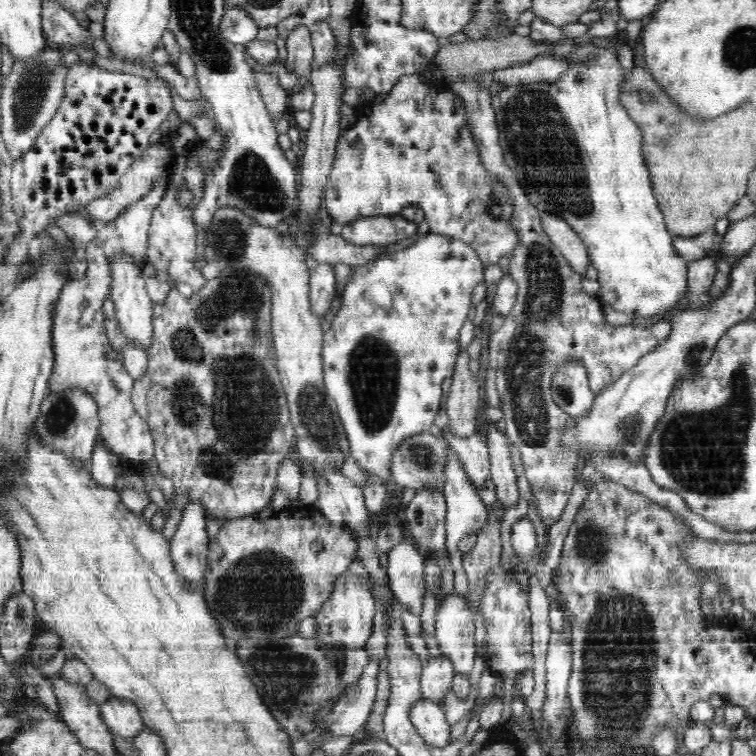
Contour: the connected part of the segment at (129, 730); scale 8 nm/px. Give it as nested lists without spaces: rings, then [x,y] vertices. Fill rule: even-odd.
[[[113,697],[106,700],[100,705],[100,714],[115,737],[133,738],[146,728],[138,707],[126,699]]]

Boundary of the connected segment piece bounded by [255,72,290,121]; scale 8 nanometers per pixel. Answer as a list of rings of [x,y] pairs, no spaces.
[[[255,72],[255,78],[256,87],[258,87],[271,117],[274,121],[282,119],[284,111],[289,106],[288,96],[290,92],[279,85],[277,75]]]

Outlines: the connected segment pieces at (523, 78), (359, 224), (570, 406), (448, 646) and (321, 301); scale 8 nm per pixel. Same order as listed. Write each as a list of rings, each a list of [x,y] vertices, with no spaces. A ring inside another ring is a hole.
[[[538,57],[530,62],[494,71],[499,84],[521,85],[531,82],[556,82],[570,69],[570,63],[556,57]]]
[[[399,214],[375,215],[356,219],[344,225],[341,232],[342,237],[352,244],[366,246],[375,244],[385,246],[409,235],[417,234],[418,224],[406,220]]]
[[[567,361],[558,366],[550,386],[555,404],[572,418],[588,414],[595,396],[586,367],[581,362]]]
[[[456,593],[446,596],[435,616],[435,638],[442,654],[454,663],[456,674],[466,677],[472,672],[477,656],[474,621],[468,599]]]
[[[319,264],[309,277],[309,296],[312,311],[324,318],[336,296],[336,274],[334,265]]]

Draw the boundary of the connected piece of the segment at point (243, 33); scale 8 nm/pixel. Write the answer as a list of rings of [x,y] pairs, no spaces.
[[[234,7],[225,10],[219,29],[221,36],[230,43],[245,46],[257,39],[259,28],[245,10]]]

